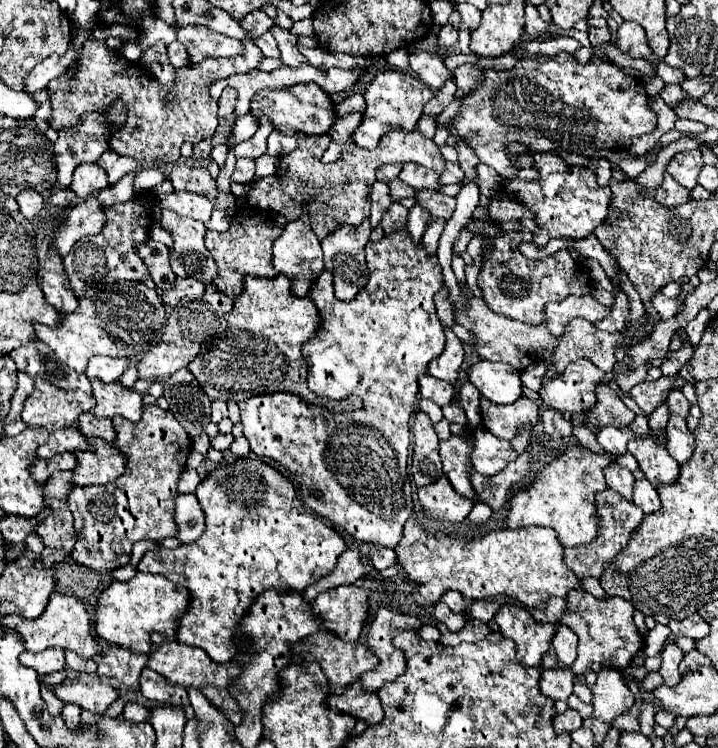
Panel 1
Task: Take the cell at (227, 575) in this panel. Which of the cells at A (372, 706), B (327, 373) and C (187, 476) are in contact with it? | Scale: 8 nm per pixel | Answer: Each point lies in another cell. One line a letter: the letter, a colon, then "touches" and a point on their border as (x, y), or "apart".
A: apart
B: touches (305, 505)
C: touches (198, 484)

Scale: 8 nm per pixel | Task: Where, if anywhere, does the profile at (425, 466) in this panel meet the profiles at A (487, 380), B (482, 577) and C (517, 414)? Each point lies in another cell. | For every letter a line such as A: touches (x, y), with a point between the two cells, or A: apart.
A: apart
B: apart
C: apart

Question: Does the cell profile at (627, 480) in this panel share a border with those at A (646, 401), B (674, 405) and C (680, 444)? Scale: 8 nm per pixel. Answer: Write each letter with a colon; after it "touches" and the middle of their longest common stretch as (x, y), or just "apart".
A: apart
B: apart
C: apart

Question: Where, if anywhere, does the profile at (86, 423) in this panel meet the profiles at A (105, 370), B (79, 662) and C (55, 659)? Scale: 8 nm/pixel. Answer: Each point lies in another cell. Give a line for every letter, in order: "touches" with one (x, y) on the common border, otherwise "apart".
A: apart
B: apart
C: apart

